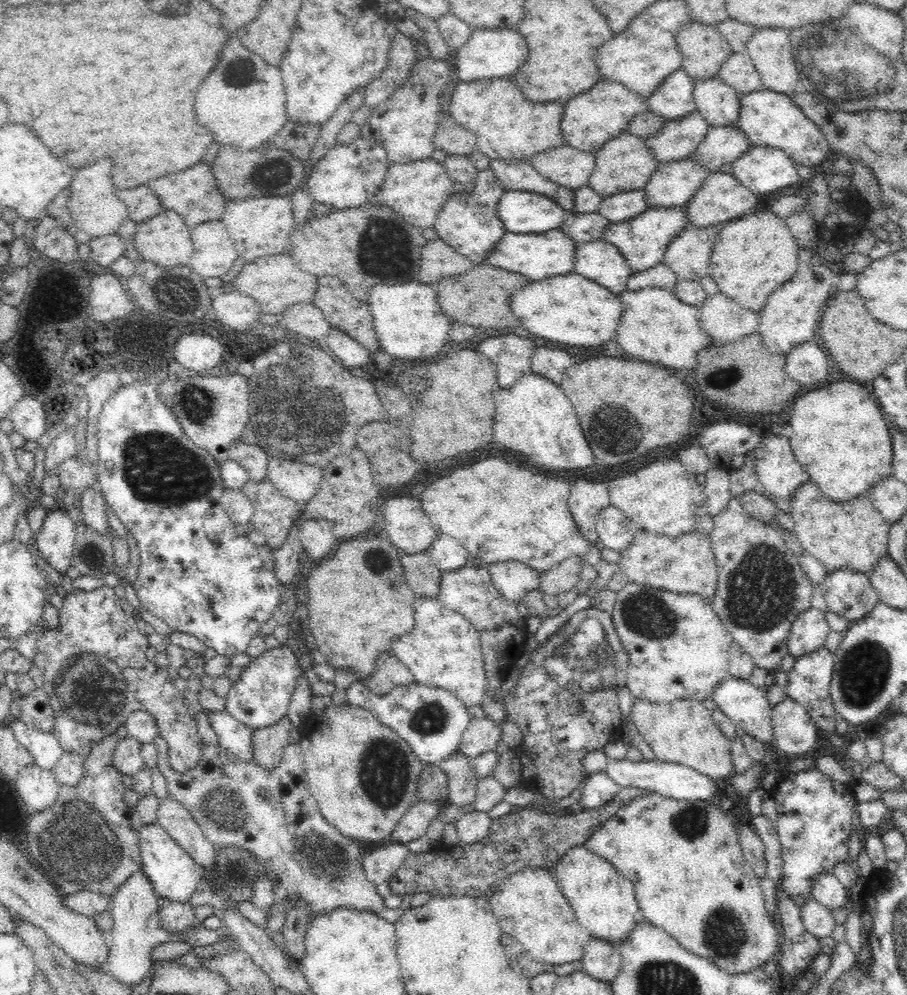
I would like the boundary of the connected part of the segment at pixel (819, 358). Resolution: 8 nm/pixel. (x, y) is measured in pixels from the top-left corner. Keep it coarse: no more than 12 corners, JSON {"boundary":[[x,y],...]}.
{"boundary":[[803,342],[786,354],[786,374],[800,384],[828,376],[826,352]]}

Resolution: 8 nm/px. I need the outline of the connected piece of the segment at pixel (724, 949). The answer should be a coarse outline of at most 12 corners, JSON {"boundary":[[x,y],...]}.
{"boundary":[[648,792],[582,845],[728,973],[779,952],[739,826]]}

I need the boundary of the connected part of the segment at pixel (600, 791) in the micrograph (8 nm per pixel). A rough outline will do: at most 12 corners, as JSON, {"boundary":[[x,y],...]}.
{"boundary":[[604,771],[587,774],[580,786],[584,811],[612,800],[620,787]]}

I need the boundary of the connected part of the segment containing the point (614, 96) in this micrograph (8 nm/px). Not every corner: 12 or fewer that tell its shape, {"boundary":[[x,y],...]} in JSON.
{"boundary":[[600,80],[566,101],[565,144],[596,152],[648,99]]}

